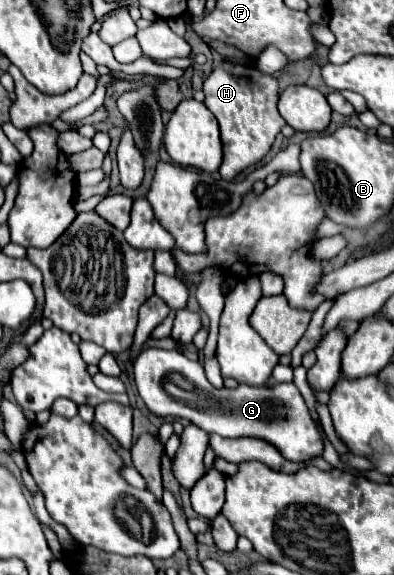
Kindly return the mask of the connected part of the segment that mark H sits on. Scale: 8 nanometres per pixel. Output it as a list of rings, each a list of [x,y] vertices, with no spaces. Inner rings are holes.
[[[225,60],[213,68],[203,84],[203,92],[205,106],[215,114],[221,128],[223,164],[219,174],[225,180],[233,180],[239,172],[257,164],[269,152],[275,136],[285,126],[285,120],[277,112],[279,82],[251,64],[233,64]]]

